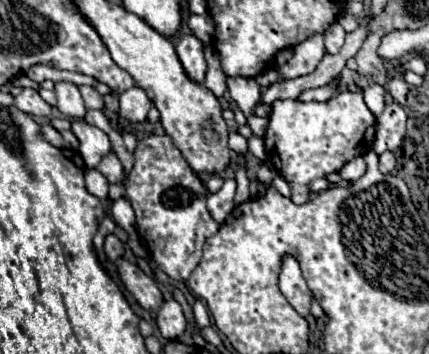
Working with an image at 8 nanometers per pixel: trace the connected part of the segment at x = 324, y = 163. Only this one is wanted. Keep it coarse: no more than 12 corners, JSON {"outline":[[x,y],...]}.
{"outline":[[360,90],[276,100],[266,154],[308,202],[314,178],[372,148]]}

